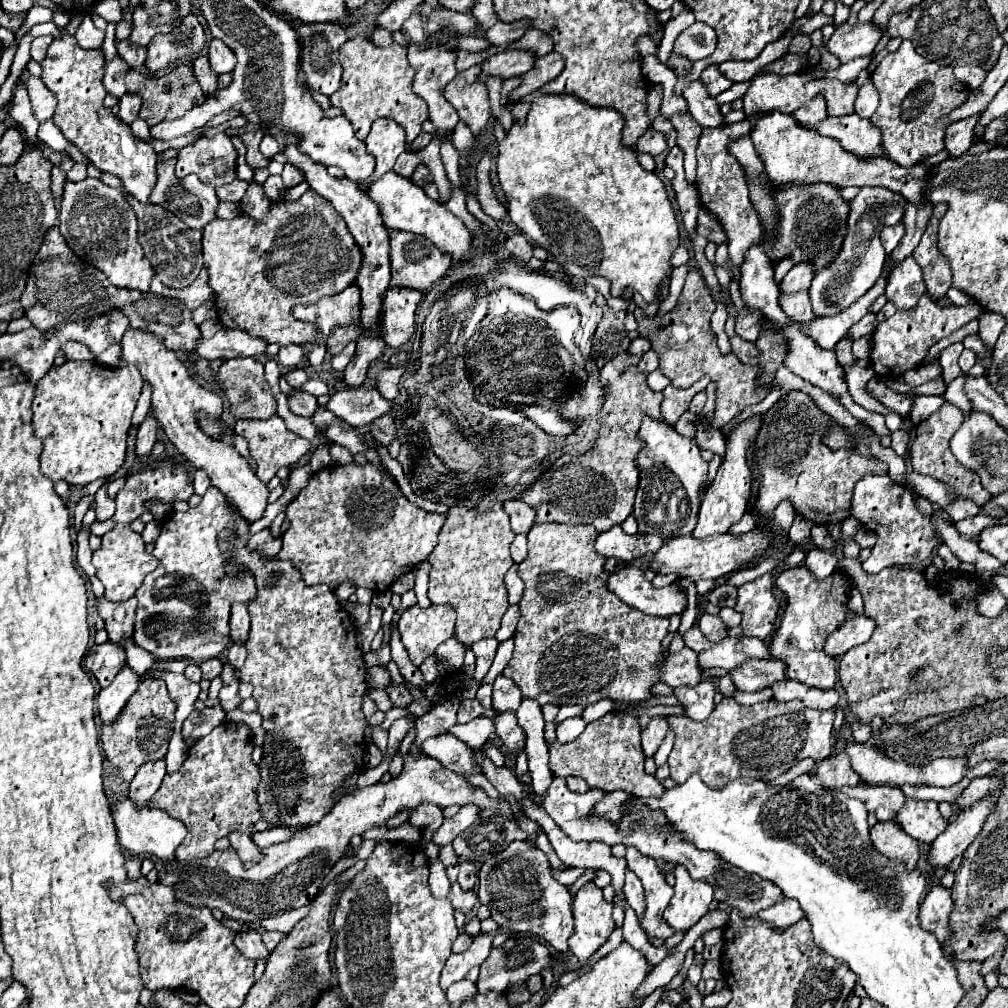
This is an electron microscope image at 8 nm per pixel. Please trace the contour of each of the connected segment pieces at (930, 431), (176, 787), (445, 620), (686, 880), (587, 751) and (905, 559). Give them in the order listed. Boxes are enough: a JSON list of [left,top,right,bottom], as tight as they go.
[[909,404,991,504],[153,724,261,860],[397,604,455,666],[663,864,713,930],[549,712,663,796],[851,476,939,574]]

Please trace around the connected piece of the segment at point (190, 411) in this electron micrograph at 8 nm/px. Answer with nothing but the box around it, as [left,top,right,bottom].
[121,328,269,522]

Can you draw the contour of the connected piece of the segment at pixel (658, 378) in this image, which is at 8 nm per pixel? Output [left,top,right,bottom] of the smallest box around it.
[649,370,671,390]

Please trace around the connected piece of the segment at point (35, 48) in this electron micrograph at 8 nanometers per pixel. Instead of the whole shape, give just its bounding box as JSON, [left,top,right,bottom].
[31,36,53,62]

